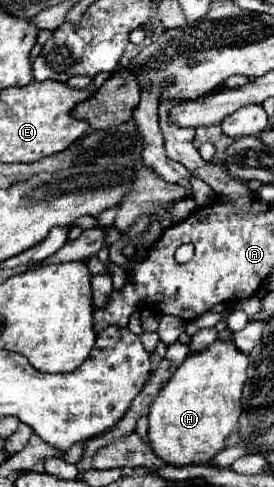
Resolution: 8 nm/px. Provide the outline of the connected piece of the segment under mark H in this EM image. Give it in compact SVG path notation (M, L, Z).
M231 336L189 354L149 408L149 440L153 452L175 466L215 458L215 454L227 446L233 428L237 428L247 366L247 356L237 350Z

